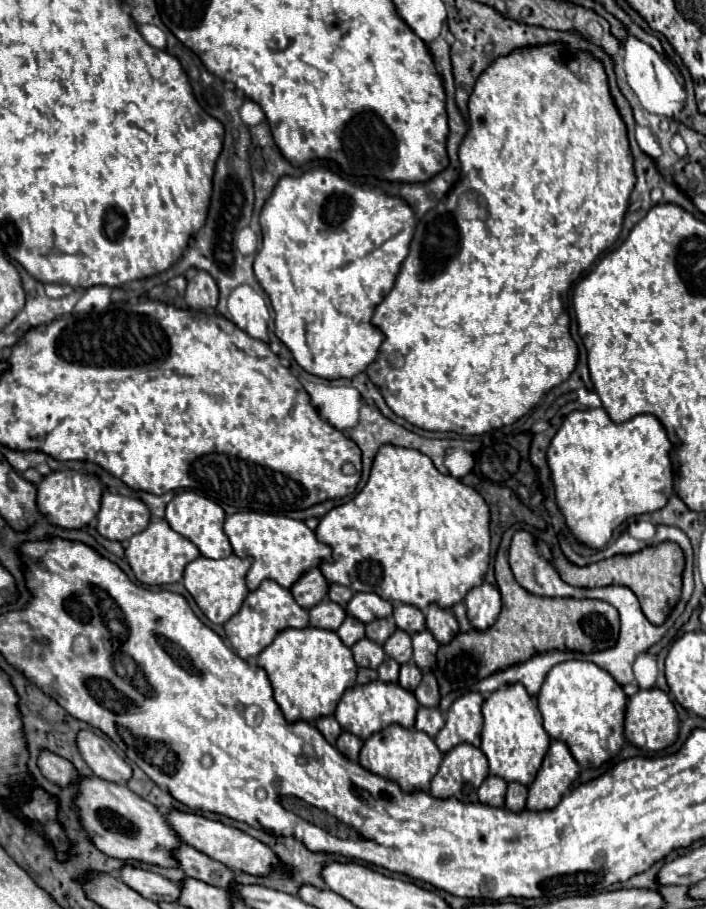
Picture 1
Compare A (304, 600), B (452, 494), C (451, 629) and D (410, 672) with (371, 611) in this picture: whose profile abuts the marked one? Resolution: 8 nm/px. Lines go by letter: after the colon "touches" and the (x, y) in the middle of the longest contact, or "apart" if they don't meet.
A: apart
B: touches (377, 594)
C: apart
D: apart

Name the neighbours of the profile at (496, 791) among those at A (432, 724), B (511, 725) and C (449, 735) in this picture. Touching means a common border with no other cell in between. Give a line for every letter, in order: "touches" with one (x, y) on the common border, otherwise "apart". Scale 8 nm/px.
A: apart
B: touches (499, 777)
C: apart

